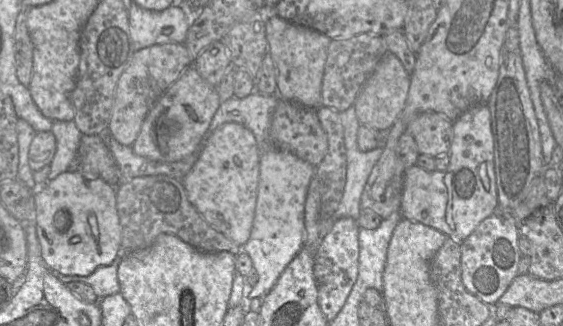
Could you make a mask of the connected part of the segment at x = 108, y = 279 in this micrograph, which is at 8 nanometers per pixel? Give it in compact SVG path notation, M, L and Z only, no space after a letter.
M120 251L111 265L98 267L88 276L62 275L58 272L53 273L64 284L76 281L91 286L98 298L102 299L120 292L118 266L126 255L128 254L123 254Z

